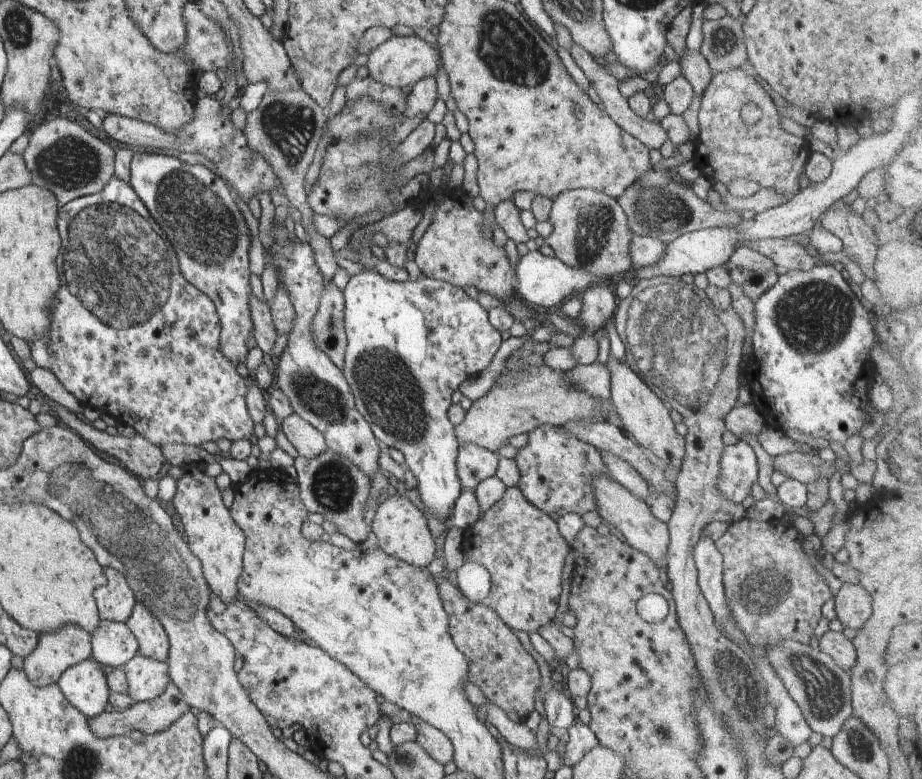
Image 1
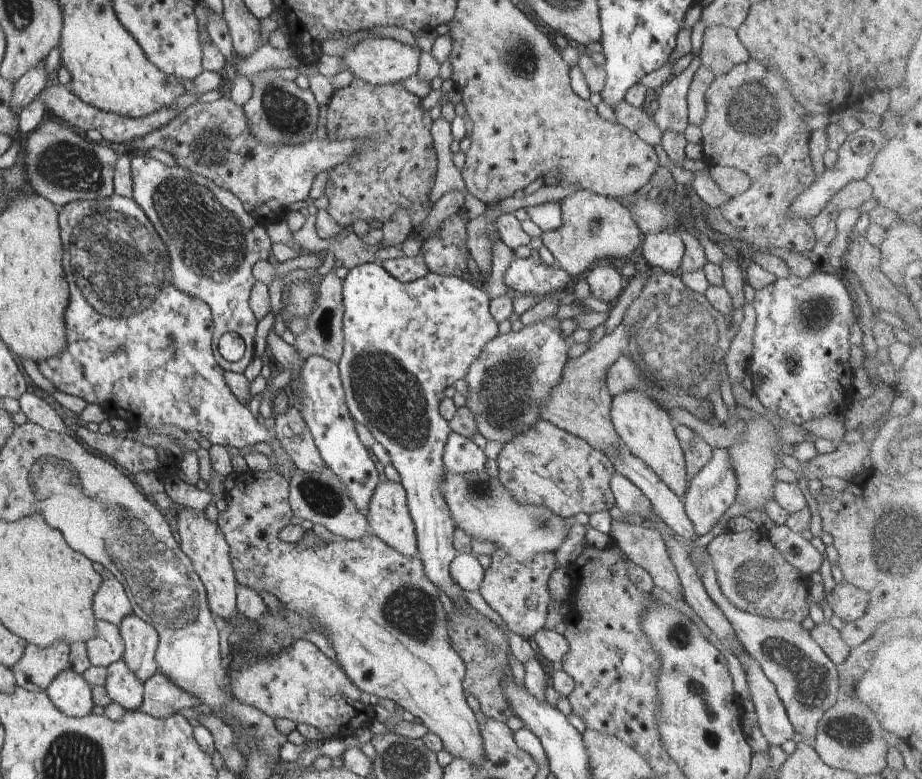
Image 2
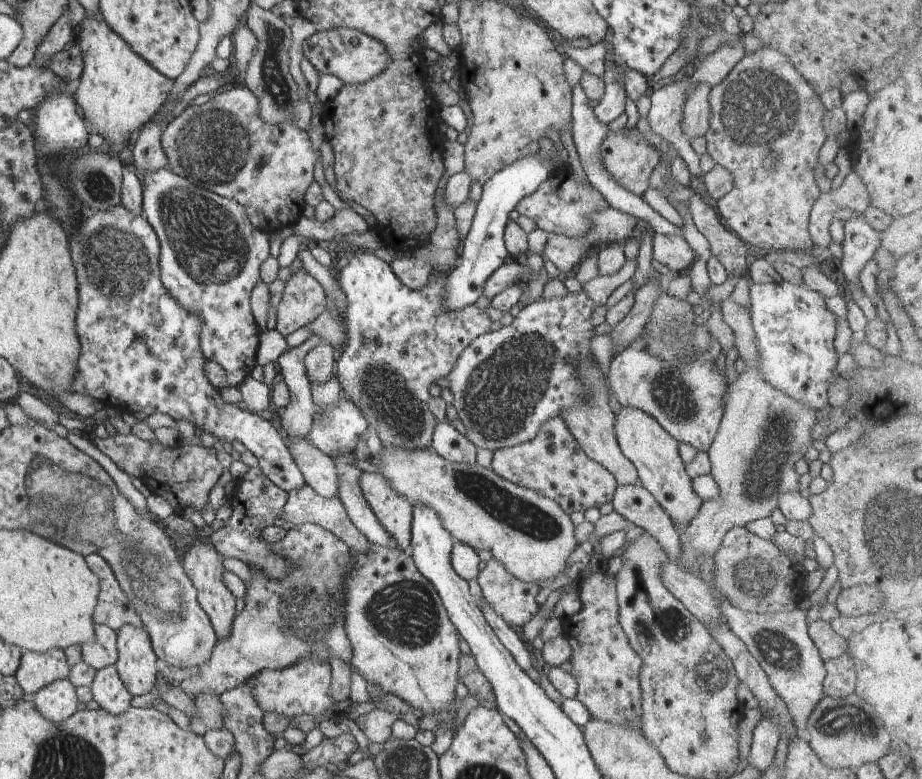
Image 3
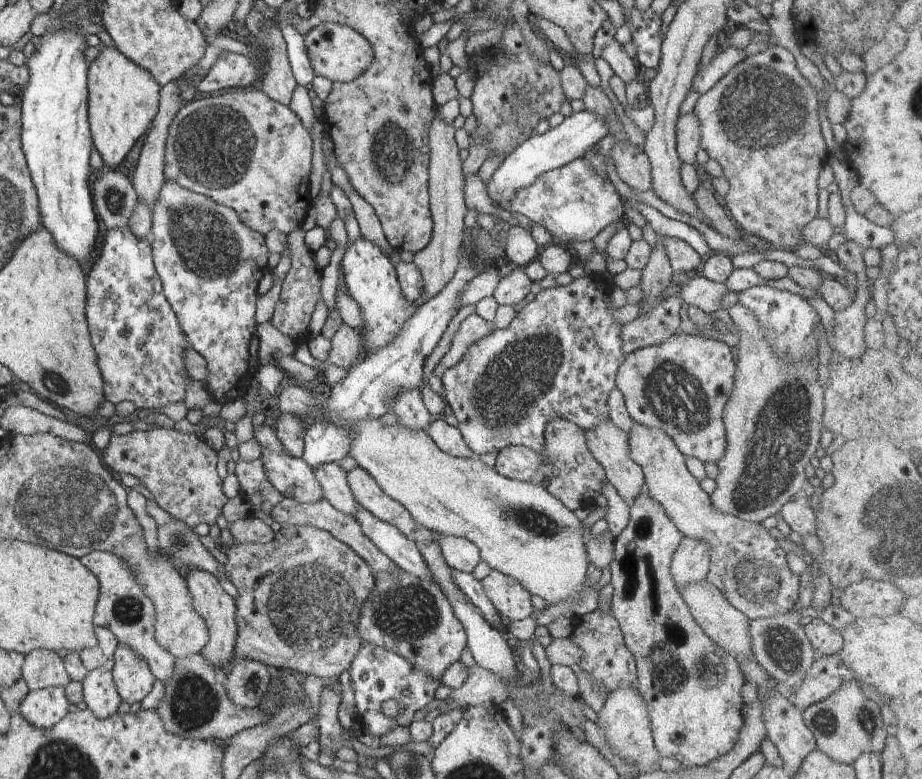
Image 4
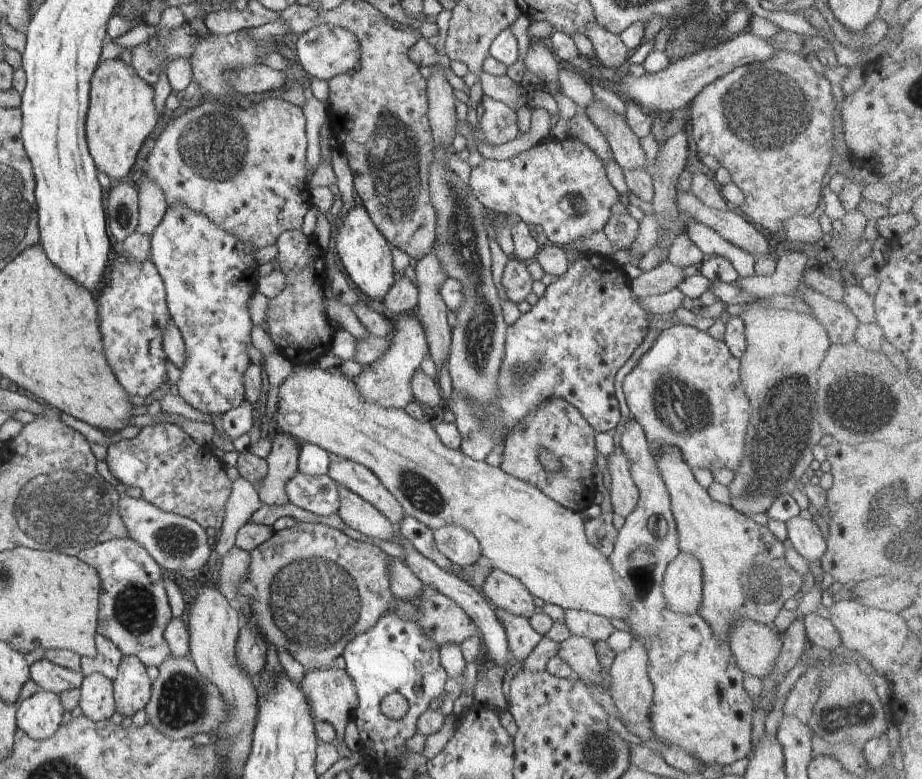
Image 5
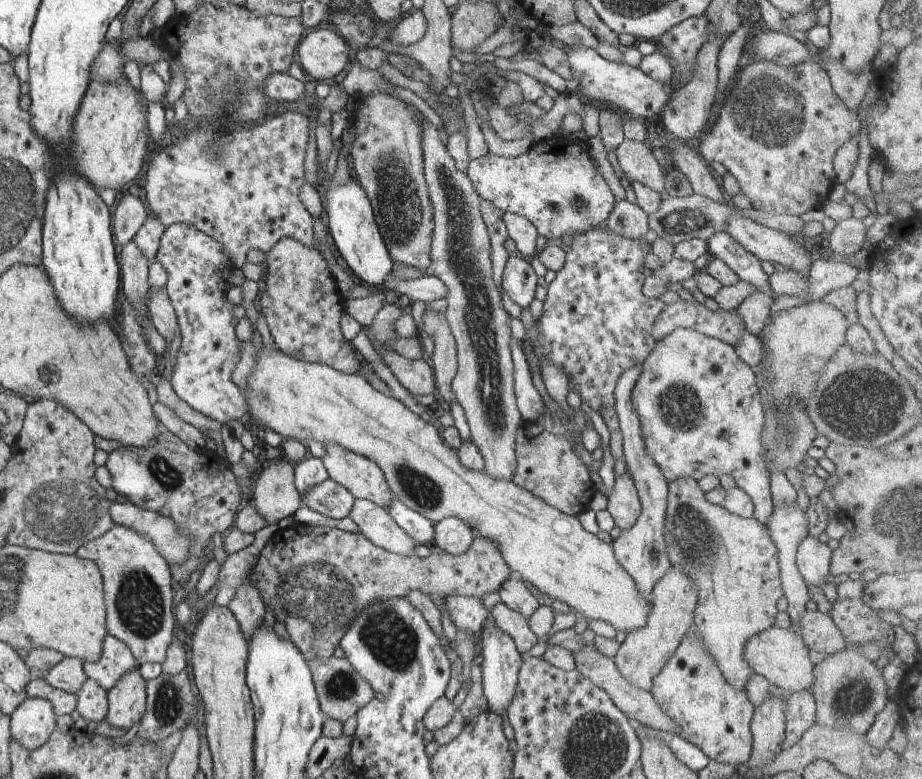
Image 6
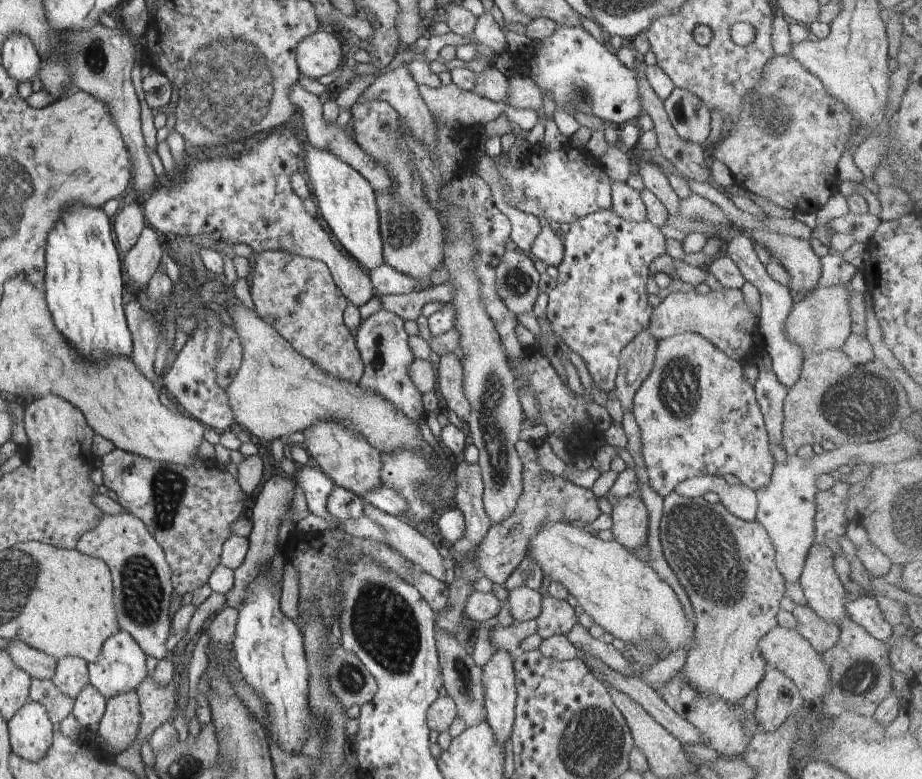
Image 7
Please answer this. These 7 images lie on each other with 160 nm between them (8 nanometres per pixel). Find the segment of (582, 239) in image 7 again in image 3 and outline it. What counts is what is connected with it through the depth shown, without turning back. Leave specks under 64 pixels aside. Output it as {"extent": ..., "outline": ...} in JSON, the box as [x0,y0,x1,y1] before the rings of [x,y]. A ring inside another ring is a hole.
{"extent":[446,290,595,451],"outline":[[[583,290],[567,293],[563,298],[539,298],[523,307],[510,326],[479,335],[462,350],[446,379],[453,396],[452,405],[466,428],[466,437],[475,446],[494,451],[531,440],[547,419],[560,416],[583,397],[583,390],[591,386],[579,380],[580,373],[595,371],[593,367],[579,366],[585,360],[593,362],[589,350],[589,341],[594,336],[590,324],[593,309],[592,300]]]}

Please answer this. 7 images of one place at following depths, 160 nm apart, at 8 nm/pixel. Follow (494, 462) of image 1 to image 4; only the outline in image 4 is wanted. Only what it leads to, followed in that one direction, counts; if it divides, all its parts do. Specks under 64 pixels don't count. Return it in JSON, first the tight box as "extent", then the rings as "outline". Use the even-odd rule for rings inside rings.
{"extent":[426,420,475,458],"outline":[[[434,420],[428,425],[426,434],[433,440],[433,443],[441,452],[451,454],[455,457],[470,458],[475,455],[463,442],[459,430],[453,426],[448,426],[444,420]]]}

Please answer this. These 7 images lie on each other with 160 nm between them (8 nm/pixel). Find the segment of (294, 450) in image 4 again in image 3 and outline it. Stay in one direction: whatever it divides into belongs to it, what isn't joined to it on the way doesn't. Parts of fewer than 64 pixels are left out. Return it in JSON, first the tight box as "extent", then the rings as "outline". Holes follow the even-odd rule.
{"extent":[276,338,318,438],"outline":[[[308,338],[299,346],[284,350],[276,360],[281,378],[290,394],[290,401],[284,408],[280,420],[289,438],[307,436],[315,418],[317,408],[311,401],[310,382],[303,361],[305,355],[318,343],[317,338]]]}

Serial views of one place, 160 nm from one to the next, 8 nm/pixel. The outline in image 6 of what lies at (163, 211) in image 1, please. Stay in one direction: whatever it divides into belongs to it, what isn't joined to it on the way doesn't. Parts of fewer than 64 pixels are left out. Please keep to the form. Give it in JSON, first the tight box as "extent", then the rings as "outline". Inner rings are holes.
{"extent":[155,222,248,424],"outline":[[[172,222],[164,227],[161,233],[155,260],[165,269],[164,292],[176,314],[176,323],[181,336],[176,362],[171,373],[170,386],[173,392],[193,410],[221,424],[230,418],[244,420],[248,410],[247,403],[243,392],[231,380],[231,371],[242,355],[241,342],[237,340],[235,334],[239,319],[232,313],[236,297],[234,285],[229,281],[233,266],[228,250],[220,241],[197,230],[193,225]]]}

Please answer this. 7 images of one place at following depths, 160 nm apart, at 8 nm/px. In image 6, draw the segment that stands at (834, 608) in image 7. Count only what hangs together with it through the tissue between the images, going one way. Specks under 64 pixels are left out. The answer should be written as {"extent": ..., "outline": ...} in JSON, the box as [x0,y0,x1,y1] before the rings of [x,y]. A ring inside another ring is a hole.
{"extent":[796,535,831,589],"outline":[[[805,535],[796,548],[796,565],[805,584],[813,585],[820,589],[821,584],[830,579],[829,559],[831,549],[826,543]]]}

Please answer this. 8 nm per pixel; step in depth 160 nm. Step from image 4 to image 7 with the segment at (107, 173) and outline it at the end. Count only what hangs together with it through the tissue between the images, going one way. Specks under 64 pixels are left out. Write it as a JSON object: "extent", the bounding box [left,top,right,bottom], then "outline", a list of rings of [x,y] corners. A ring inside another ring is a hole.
{"extent":[112,202,145,253],"outline":[[[136,202],[123,204],[123,208],[115,214],[112,226],[117,248],[120,248],[123,253],[127,252],[145,226],[141,208]]]}

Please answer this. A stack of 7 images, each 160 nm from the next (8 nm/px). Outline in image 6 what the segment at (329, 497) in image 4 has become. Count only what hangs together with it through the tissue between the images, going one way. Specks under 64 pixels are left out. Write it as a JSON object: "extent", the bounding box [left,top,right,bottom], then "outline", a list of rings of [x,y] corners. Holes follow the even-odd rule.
{"extent":[348,499,413,555],"outline":[[[354,499],[348,517],[357,525],[358,532],[375,546],[400,555],[413,554],[413,541],[393,522],[383,507],[367,499]]]}

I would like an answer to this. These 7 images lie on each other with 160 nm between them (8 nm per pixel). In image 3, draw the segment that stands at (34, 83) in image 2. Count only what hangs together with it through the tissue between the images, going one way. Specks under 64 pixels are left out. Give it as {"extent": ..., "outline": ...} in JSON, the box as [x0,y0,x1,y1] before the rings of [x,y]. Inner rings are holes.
{"extent":[35,12,74,67],"outline":[[[68,12],[62,14],[50,32],[46,34],[46,38],[41,42],[41,46],[35,52],[35,65],[37,67],[45,67],[45,64],[54,58],[54,54],[60,50],[64,50],[65,44],[73,39],[74,29],[69,26]]]}

